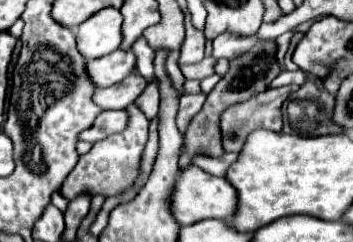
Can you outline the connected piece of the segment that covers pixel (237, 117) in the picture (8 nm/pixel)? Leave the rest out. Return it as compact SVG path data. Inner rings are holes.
M282 86L266 90L242 104L226 108L220 120L224 152L240 152L248 134L264 128L272 132L282 130L282 102L294 92L296 86Z

